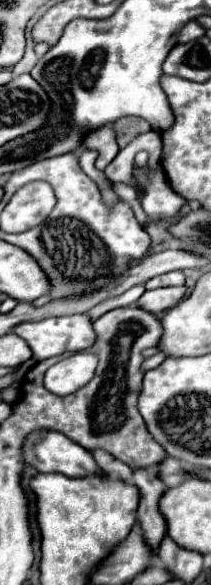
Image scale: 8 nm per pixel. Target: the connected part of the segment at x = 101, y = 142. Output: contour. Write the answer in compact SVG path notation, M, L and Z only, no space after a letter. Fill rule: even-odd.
M103 127L97 129L95 133L91 133L91 137L87 137L87 141L83 141L83 145L87 149L95 149L99 153L97 157L97 169L105 169L109 165L109 161L119 152L119 146L116 141L116 134L113 133L111 127Z

